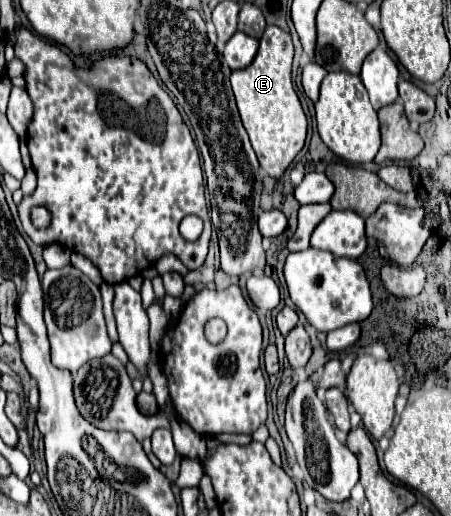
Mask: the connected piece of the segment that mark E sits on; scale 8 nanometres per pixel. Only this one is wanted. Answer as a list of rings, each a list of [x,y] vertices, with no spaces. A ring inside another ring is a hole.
[[[266,26],[260,38],[258,54],[252,60],[252,64],[248,68],[234,70],[230,74],[238,112],[250,136],[252,148],[258,156],[260,168],[276,180],[292,164],[292,160],[302,150],[306,140],[306,124],[308,124],[306,114],[292,88],[292,78],[290,78],[292,56],[294,56],[294,46],[290,34],[280,30],[278,26]]]

